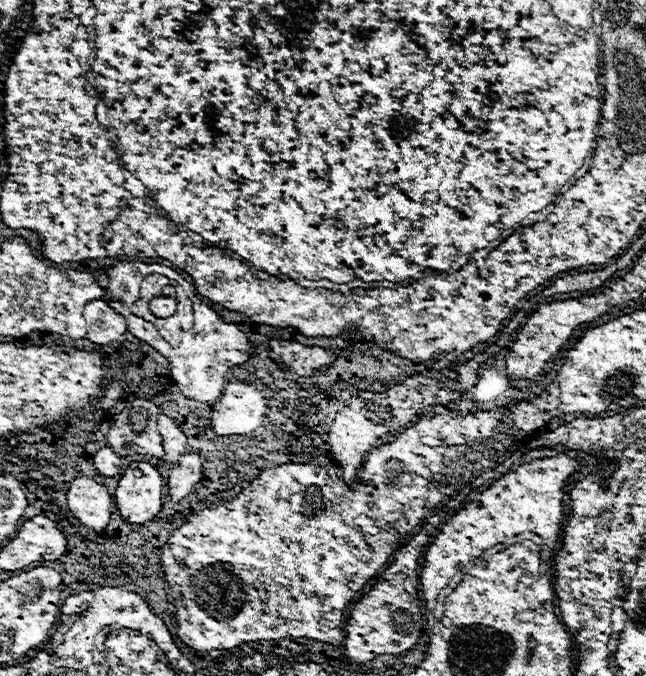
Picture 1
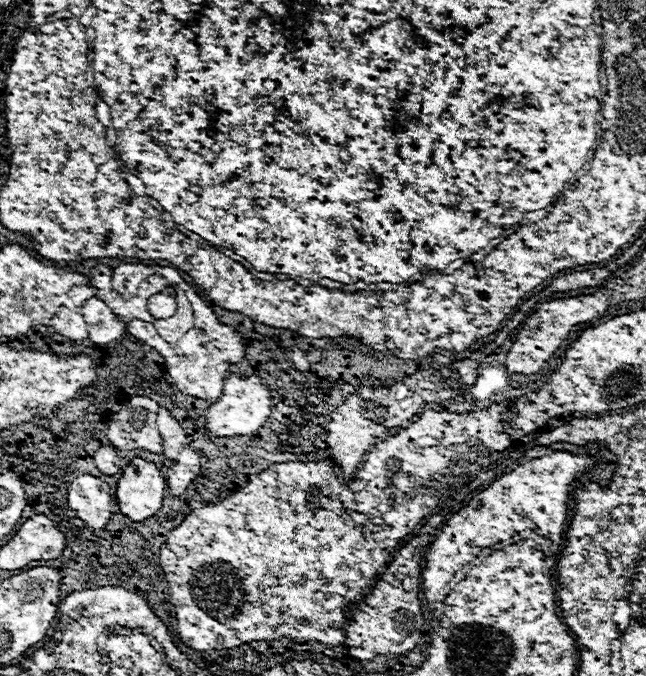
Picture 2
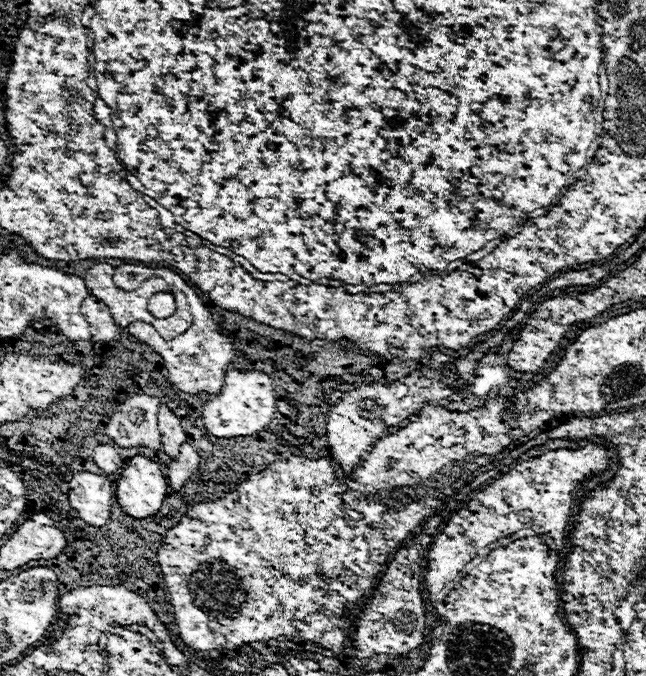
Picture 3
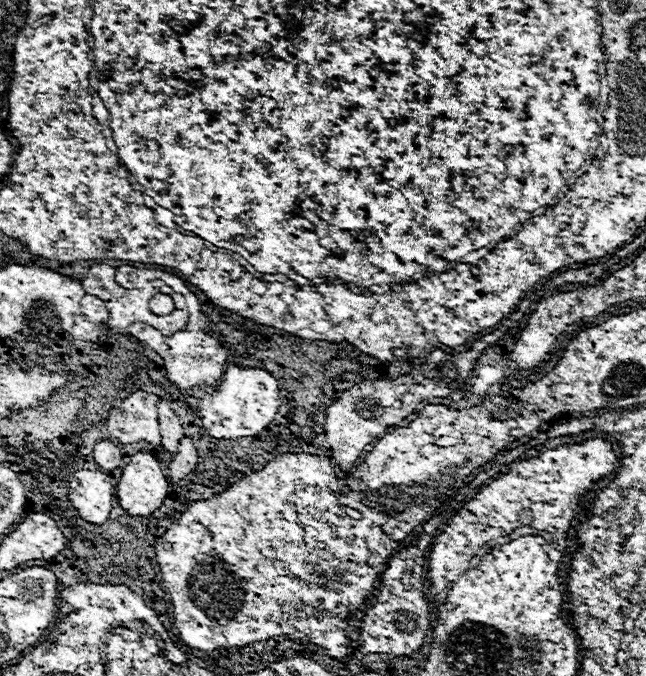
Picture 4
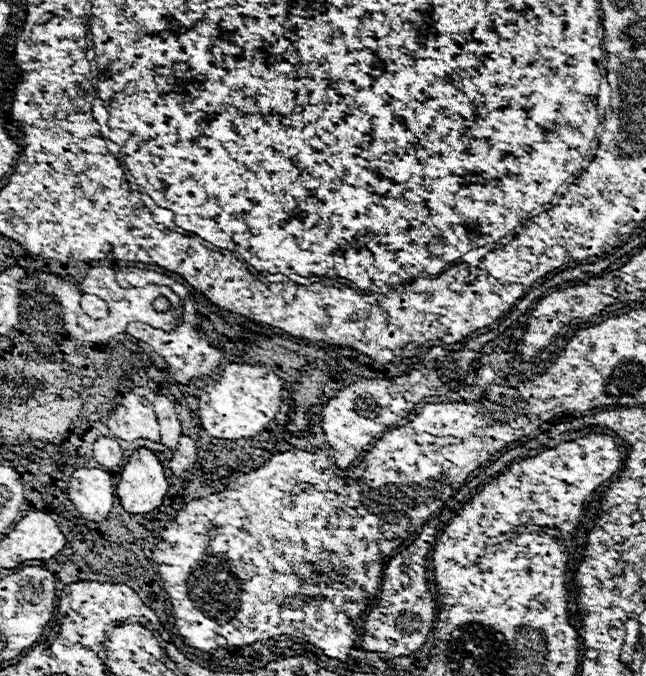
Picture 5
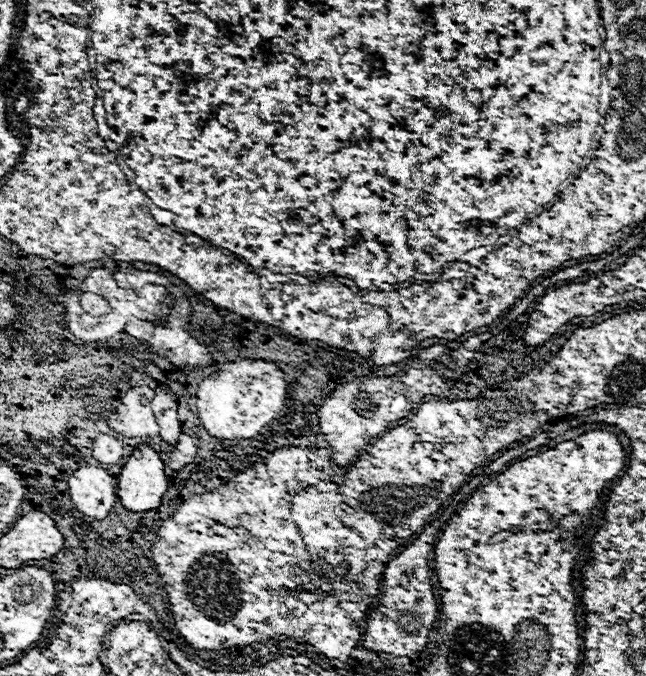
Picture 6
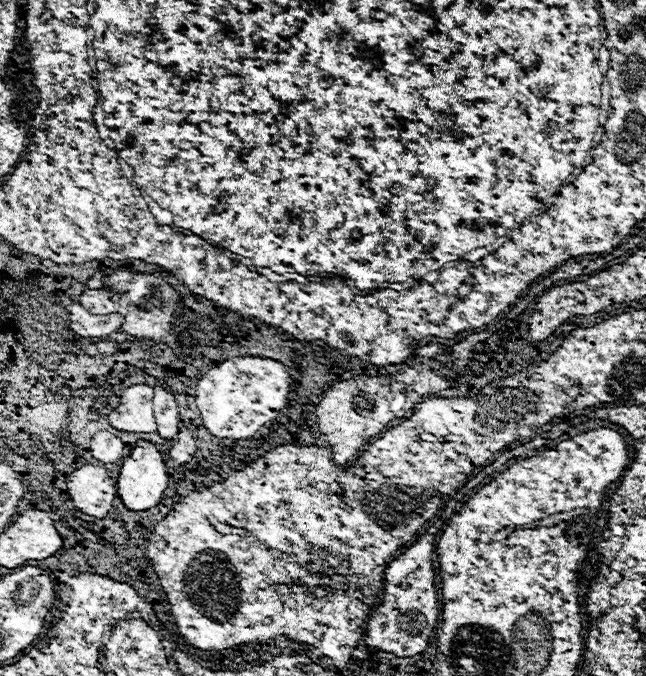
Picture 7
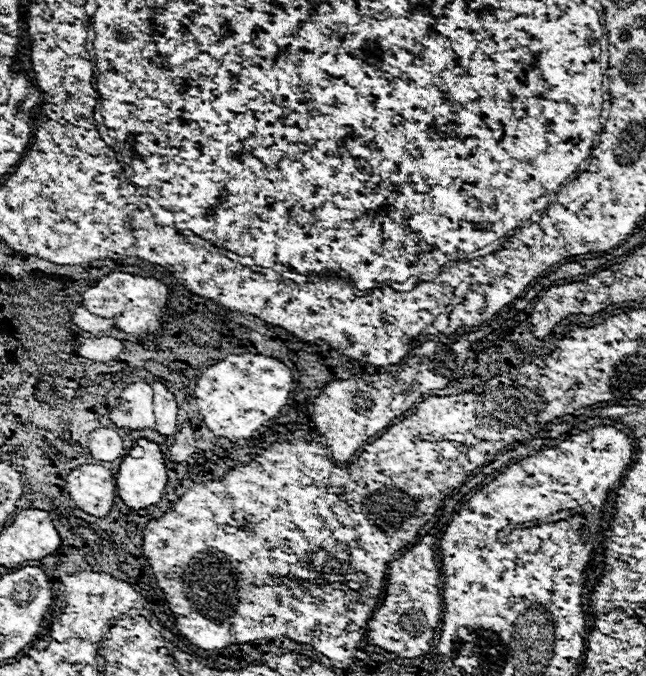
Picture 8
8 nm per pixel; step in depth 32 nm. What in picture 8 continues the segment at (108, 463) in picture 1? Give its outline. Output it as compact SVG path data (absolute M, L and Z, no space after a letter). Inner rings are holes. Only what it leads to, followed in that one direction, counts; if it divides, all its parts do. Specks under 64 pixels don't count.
M98 428L90 434L90 454L102 462L114 462L124 456L124 442L110 428Z

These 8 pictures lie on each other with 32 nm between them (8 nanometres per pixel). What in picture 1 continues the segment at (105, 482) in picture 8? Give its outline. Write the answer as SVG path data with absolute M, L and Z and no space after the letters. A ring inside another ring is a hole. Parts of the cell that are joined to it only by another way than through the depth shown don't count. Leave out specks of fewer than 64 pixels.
M76 478L70 482L68 494L70 512L94 532L104 532L110 524L112 496L106 486L96 484L92 478Z

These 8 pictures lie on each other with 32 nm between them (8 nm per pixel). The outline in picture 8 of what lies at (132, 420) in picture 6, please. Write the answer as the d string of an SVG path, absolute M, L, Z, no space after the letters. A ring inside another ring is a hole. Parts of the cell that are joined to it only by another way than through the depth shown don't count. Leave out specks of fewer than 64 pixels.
M146 382L130 384L124 388L118 406L110 412L110 420L118 428L128 430L142 430L142 428L156 428L154 412L152 412L152 386Z

